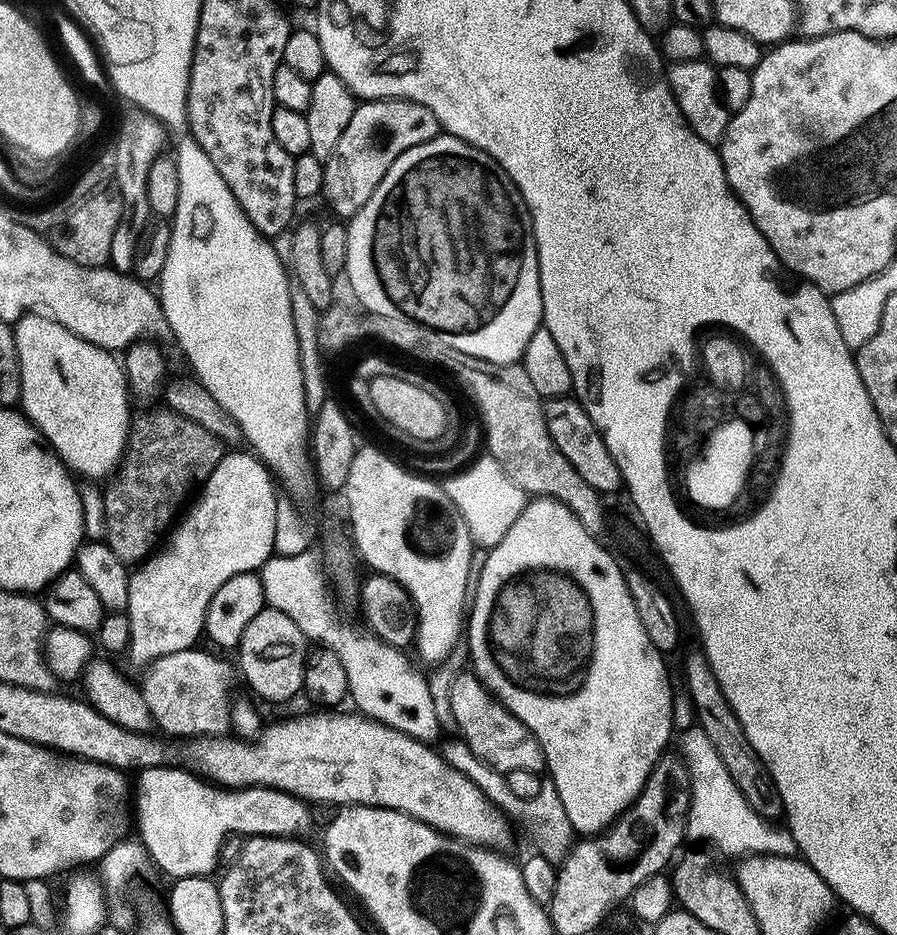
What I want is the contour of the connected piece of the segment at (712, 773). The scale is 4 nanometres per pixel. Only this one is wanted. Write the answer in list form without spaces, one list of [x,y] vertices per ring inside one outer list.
[[[693,724],[691,727],[683,729],[679,736],[680,748],[678,750],[684,757],[691,778],[691,804],[687,814],[685,837],[689,841],[708,842],[720,850],[726,849],[732,856],[736,854],[738,854],[737,856],[770,854],[793,857],[798,849],[792,832],[786,826],[765,820],[746,802],[745,796],[738,790],[738,786],[735,785],[733,778],[730,777],[721,755],[718,754],[718,750],[714,747],[714,742],[707,737],[706,732],[699,725]]]

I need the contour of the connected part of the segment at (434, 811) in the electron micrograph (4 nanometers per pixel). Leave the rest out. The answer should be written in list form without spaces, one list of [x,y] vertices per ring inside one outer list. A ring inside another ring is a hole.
[[[312,710],[309,716],[292,716],[289,720],[280,720],[277,724],[269,723],[261,733],[259,738],[254,741],[246,741],[237,738],[232,734],[222,736],[198,736],[187,741],[188,756],[197,764],[197,769],[202,768],[204,773],[211,781],[217,785],[225,786],[230,790],[238,788],[277,788],[283,792],[289,792],[292,796],[297,796],[299,800],[313,802],[317,800],[320,804],[336,804],[335,806],[347,806],[349,804],[365,804],[375,808],[389,808],[410,814],[422,822],[426,822],[431,828],[436,828],[439,832],[445,832],[447,836],[455,836],[457,840],[463,840],[465,844],[478,844],[482,848],[493,850],[508,850],[512,844],[512,828],[508,825],[508,820],[488,801],[488,796],[467,776],[464,772],[459,772],[452,764],[447,764],[438,753],[435,752],[431,743],[424,743],[415,740],[413,737],[400,733],[398,730],[383,724],[380,721],[372,720],[370,717],[357,714],[355,711],[340,712],[344,710]]]

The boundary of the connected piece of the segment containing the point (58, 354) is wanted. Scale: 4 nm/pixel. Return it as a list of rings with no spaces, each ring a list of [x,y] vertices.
[[[43,314],[21,316],[19,320],[15,321],[14,335],[16,338],[16,356],[20,360],[20,399],[18,404],[24,415],[36,425],[36,429],[40,431],[40,435],[47,440],[48,447],[60,457],[65,468],[71,470],[77,477],[97,482],[111,477],[112,473],[116,471],[117,464],[124,459],[124,449],[128,447],[128,429],[130,427],[130,411],[128,412],[130,393],[128,390],[128,381],[124,379],[124,370],[121,361],[117,357],[115,360],[112,357],[115,355],[109,349],[99,348],[82,338],[78,338],[70,330],[62,327],[57,320],[51,320],[49,316]]]

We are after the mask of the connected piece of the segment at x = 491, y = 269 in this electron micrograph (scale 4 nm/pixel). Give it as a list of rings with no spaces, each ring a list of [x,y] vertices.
[[[438,134],[434,139],[406,150],[406,154],[398,157],[394,166],[386,170],[386,178],[382,178],[382,182],[378,182],[378,190],[370,194],[370,202],[366,202],[362,210],[358,210],[351,216],[346,227],[348,230],[346,269],[348,284],[352,287],[353,294],[360,299],[359,307],[369,308],[369,310],[364,310],[371,313],[373,317],[380,316],[384,320],[408,320],[420,324],[428,328],[433,337],[442,338],[453,353],[471,358],[476,362],[483,362],[485,365],[512,364],[515,360],[517,363],[523,357],[526,342],[530,342],[534,330],[542,327],[544,311],[540,289],[540,267],[536,253],[536,239],[532,237],[532,219],[528,216],[528,208],[512,179],[487,154],[478,150],[474,145],[467,144],[465,140],[460,140],[456,136]]]

